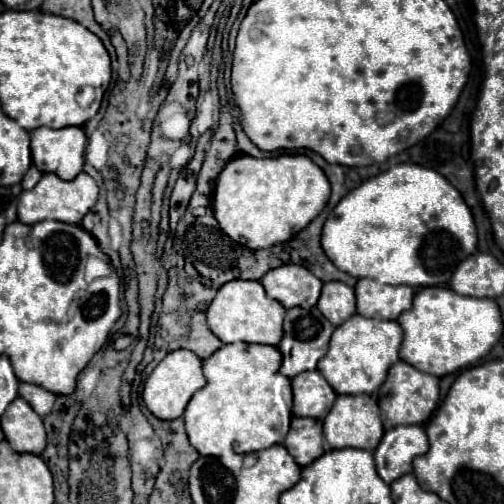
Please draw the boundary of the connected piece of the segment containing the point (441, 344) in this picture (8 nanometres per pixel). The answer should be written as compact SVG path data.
M449 287L419 289L413 297L413 307L403 311L397 321L405 333L399 357L415 369L437 377L475 365L503 335L501 313L493 299L455 295Z

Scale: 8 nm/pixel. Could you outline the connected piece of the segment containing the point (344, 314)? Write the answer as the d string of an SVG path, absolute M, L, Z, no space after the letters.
M329 281L323 285L321 297L317 301L317 309L323 313L327 321L339 327L355 313L355 293L349 285L341 281Z

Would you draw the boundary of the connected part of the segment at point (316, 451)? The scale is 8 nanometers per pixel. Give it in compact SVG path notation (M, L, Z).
M293 417L291 429L285 439L287 451L291 451L293 459L305 467L313 463L319 455L323 455L323 433L321 433L321 421L319 419L307 419L307 417Z

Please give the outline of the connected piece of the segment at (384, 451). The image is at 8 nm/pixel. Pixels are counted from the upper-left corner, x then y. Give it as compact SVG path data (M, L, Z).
M401 425L385 431L375 449L375 465L379 477L389 485L405 473L411 473L413 457L427 451L427 435L419 425Z

